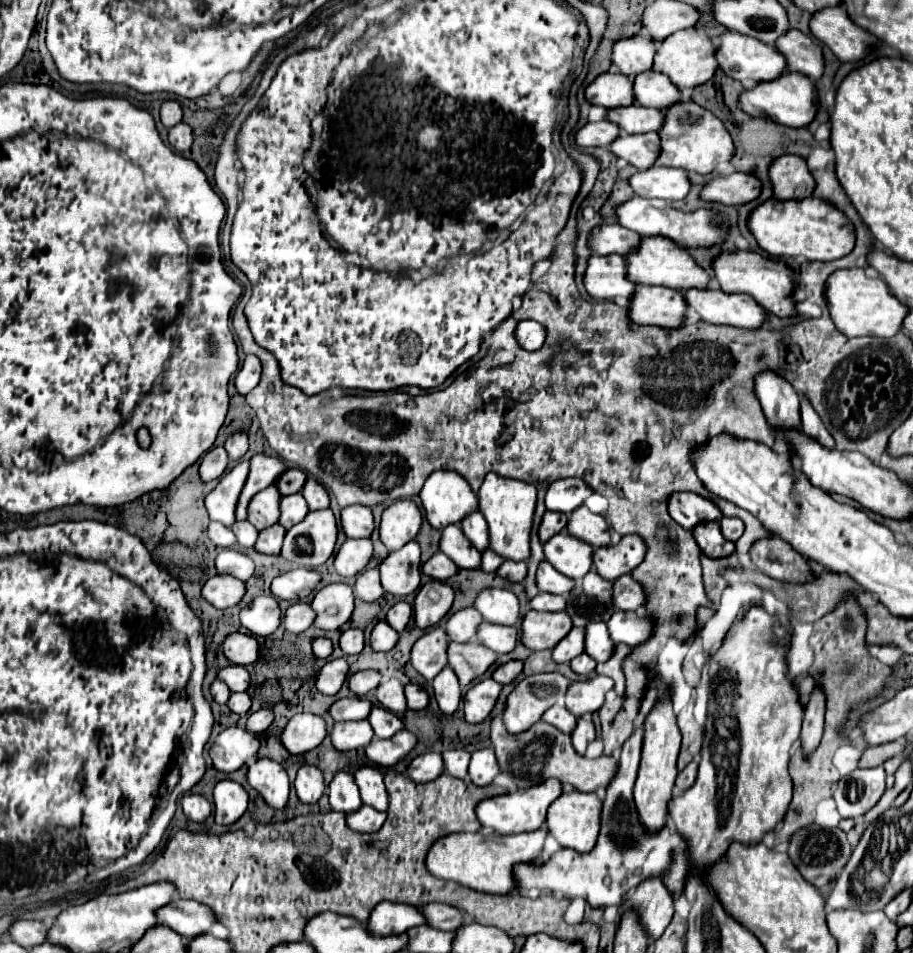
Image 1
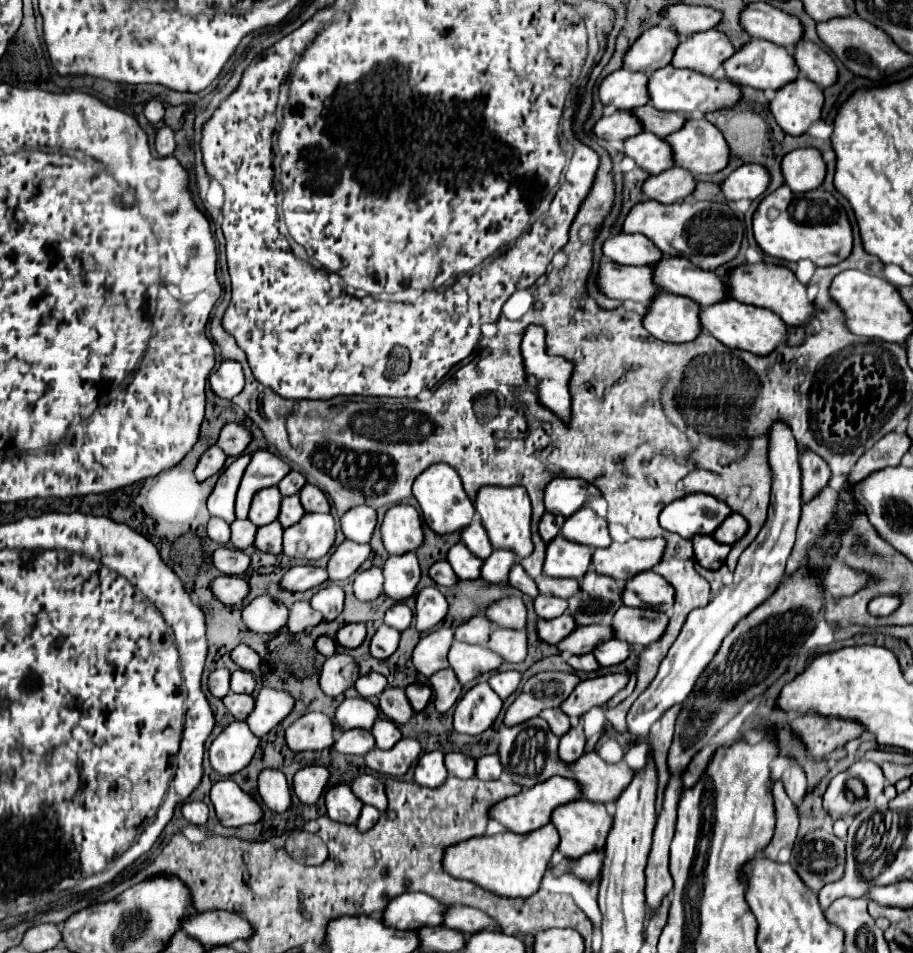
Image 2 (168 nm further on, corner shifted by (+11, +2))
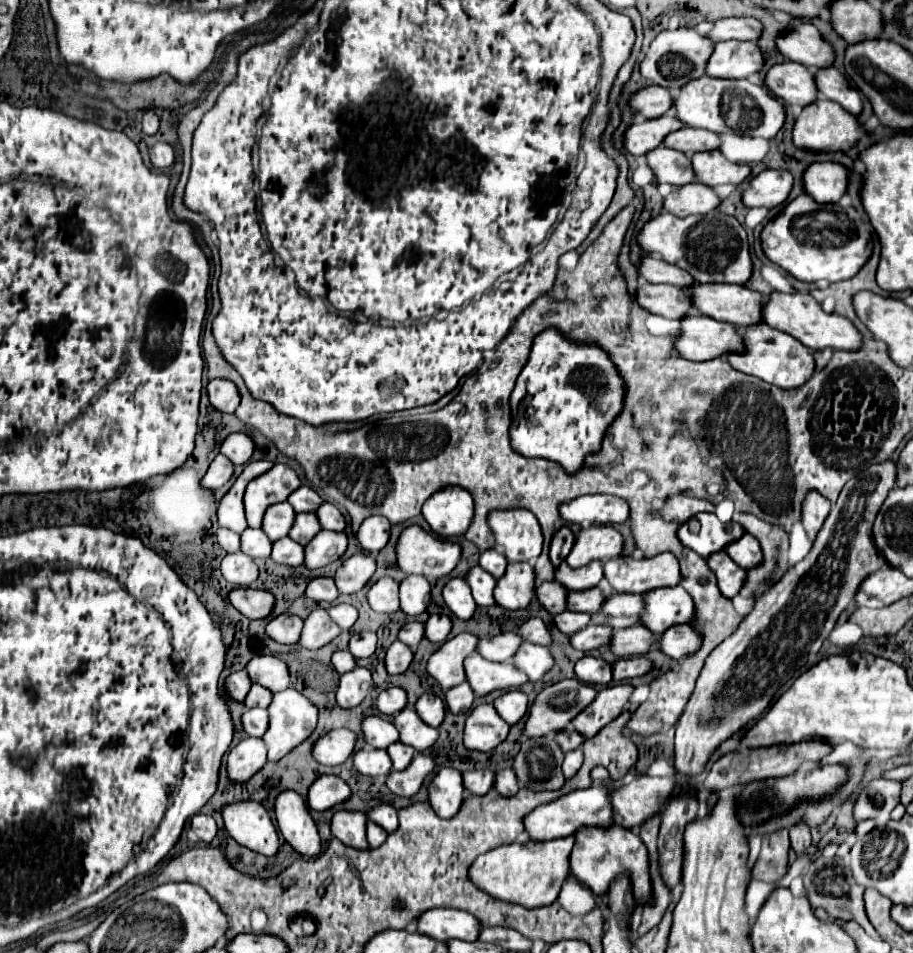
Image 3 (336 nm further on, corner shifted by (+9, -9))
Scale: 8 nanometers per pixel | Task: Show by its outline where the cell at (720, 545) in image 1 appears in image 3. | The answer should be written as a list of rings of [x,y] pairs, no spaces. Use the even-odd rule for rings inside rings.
[[[718,551],[718,555],[710,555],[708,559],[708,565],[710,569],[714,571],[716,579],[718,579],[718,587],[722,591],[724,597],[732,599],[744,585],[744,579],[746,579],[746,569],[738,567],[726,551]]]

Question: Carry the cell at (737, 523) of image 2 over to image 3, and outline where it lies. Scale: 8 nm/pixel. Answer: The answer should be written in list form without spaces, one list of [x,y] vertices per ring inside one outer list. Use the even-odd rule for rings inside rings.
[[[744,533],[742,539],[738,539],[738,543],[732,543],[730,547],[726,547],[726,553],[744,569],[754,569],[762,563],[760,543],[748,533]]]

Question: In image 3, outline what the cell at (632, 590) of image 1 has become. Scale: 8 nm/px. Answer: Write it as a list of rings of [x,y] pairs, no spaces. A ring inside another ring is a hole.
[[[684,587],[650,591],[650,595],[644,595],[644,613],[640,623],[662,635],[672,625],[690,625],[694,621],[694,613],[694,601],[684,591]]]

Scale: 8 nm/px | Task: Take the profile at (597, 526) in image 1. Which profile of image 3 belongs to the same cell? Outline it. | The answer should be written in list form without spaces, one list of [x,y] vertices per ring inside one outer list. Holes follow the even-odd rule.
[[[592,525],[580,531],[570,555],[566,557],[566,563],[572,569],[578,569],[602,557],[618,557],[622,547],[624,539],[612,525]]]

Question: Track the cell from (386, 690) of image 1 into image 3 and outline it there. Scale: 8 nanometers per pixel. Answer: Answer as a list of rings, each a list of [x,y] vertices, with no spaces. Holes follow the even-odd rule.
[[[406,707],[406,711],[400,711],[398,715],[394,715],[394,725],[400,731],[400,741],[404,745],[414,747],[420,753],[430,749],[438,739],[438,729],[426,725],[418,717],[418,713],[414,709],[408,709],[408,707]]]

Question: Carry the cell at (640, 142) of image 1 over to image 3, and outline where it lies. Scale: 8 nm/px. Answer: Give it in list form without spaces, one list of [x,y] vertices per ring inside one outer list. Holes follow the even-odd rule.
[[[658,147],[646,155],[650,169],[654,171],[658,183],[686,185],[696,181],[690,157],[668,147]]]

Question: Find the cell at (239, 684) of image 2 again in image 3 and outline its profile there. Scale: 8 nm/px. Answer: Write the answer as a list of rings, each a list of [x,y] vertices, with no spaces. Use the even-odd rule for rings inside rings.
[[[254,683],[254,687],[250,689],[250,695],[246,697],[244,705],[246,705],[246,709],[252,709],[252,707],[264,707],[266,709],[272,703],[272,697],[274,697],[274,693],[270,689]]]

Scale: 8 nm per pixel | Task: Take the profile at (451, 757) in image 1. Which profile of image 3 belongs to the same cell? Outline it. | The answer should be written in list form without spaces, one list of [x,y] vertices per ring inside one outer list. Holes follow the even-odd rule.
[[[468,771],[462,777],[464,777],[464,787],[474,795],[486,795],[496,781],[494,771]]]

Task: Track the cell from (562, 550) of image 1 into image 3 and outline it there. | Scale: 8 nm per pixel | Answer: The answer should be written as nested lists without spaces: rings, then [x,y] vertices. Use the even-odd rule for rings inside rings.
[[[600,561],[588,563],[586,567],[580,567],[580,569],[570,569],[566,567],[566,563],[562,563],[562,567],[556,569],[556,581],[568,587],[570,591],[582,591],[582,589],[596,587],[602,577],[604,577],[604,569]]]

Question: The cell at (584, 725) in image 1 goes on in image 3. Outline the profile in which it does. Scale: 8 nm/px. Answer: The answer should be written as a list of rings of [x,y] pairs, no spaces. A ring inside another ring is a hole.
[[[582,749],[572,751],[572,753],[566,753],[566,759],[564,759],[564,763],[562,763],[564,777],[566,777],[566,779],[574,777],[580,767],[582,767]]]

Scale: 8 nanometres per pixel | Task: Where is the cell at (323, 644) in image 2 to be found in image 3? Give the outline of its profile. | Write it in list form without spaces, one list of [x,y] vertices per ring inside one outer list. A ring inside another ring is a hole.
[[[336,651],[332,655],[332,665],[342,675],[342,673],[348,673],[348,671],[352,671],[356,667],[356,659],[350,655],[350,651]]]

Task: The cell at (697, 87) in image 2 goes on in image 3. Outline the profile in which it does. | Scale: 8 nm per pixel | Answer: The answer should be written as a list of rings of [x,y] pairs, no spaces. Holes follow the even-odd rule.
[[[702,77],[698,81],[690,81],[686,87],[682,87],[680,97],[674,99],[674,107],[678,117],[688,127],[708,129],[718,135],[728,133],[738,137],[774,139],[786,121],[786,109],[780,99],[770,95],[762,85],[750,83],[748,79]]]

